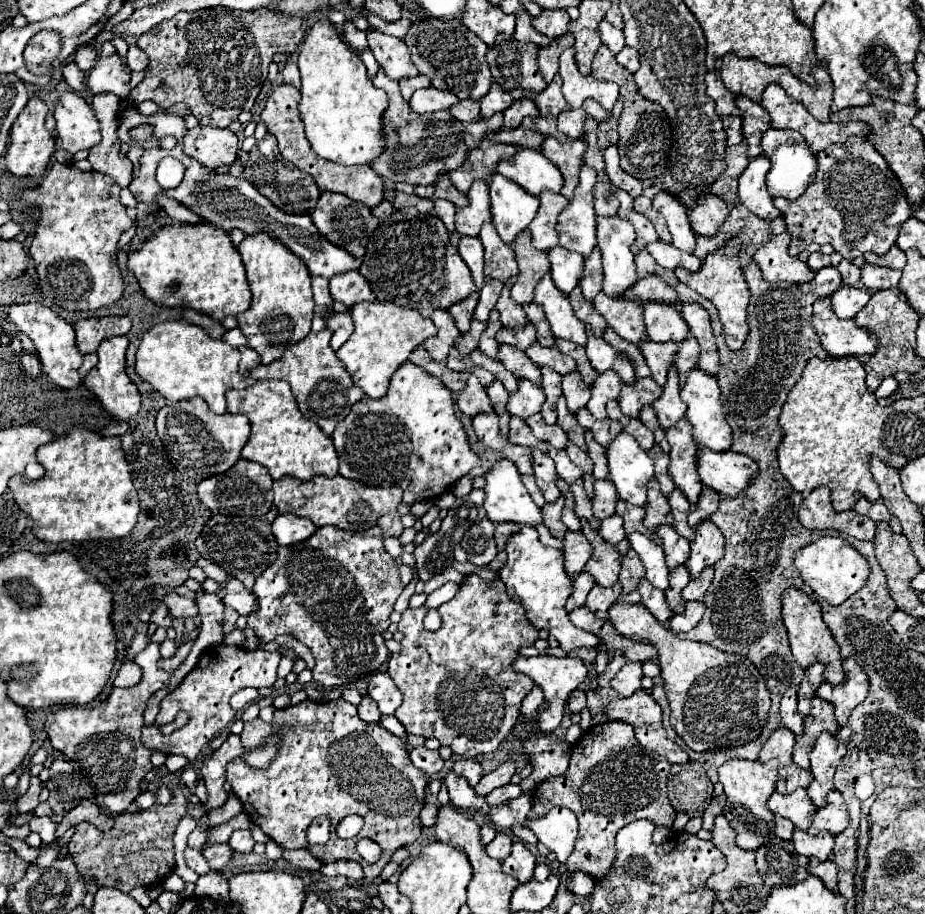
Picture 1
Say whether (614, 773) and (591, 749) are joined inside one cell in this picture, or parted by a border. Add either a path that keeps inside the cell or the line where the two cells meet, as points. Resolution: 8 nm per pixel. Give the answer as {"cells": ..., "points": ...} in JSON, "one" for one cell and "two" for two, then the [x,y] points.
{"cells":"one","points":[[610,754]]}

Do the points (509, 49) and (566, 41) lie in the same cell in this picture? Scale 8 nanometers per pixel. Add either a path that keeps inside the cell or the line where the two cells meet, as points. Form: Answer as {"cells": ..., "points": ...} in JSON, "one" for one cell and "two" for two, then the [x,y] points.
{"cells":"two","points":[[540,48],[538,54],[538,68],[541,72],[541,75],[543,75],[543,79],[545,79],[545,81],[548,84]]}

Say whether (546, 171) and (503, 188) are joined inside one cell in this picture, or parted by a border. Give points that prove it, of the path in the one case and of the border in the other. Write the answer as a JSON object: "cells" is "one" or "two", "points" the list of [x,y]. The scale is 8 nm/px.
{"cells":"two","points":[[496,172],[509,179],[509,181],[517,183],[527,193],[538,197]]}

